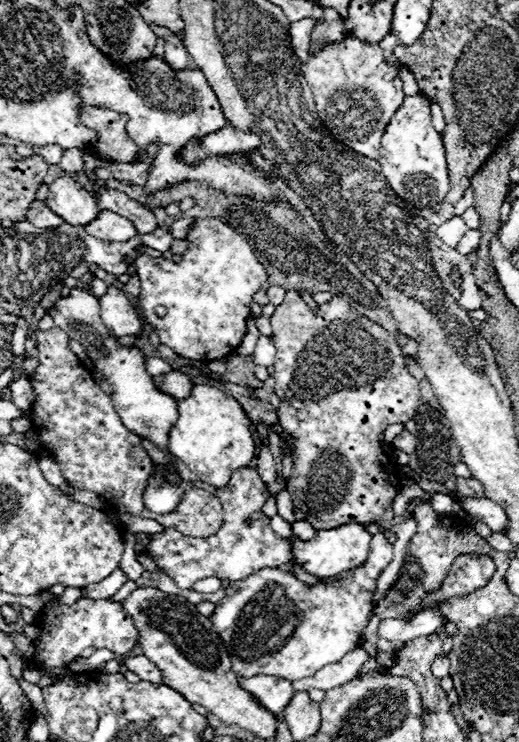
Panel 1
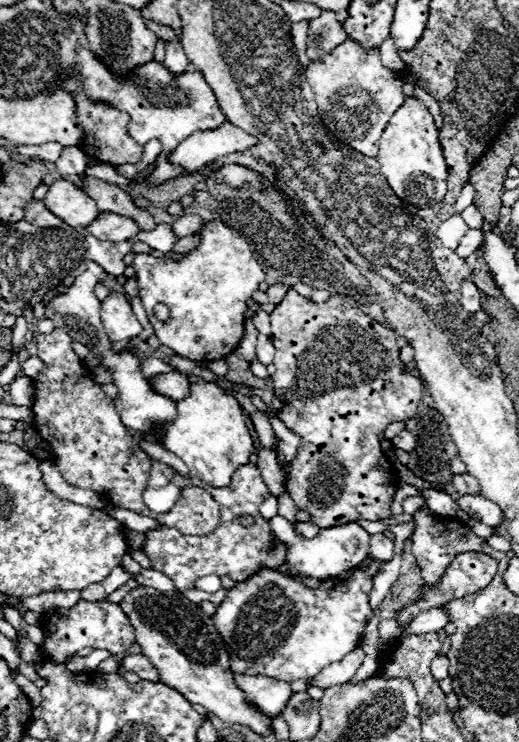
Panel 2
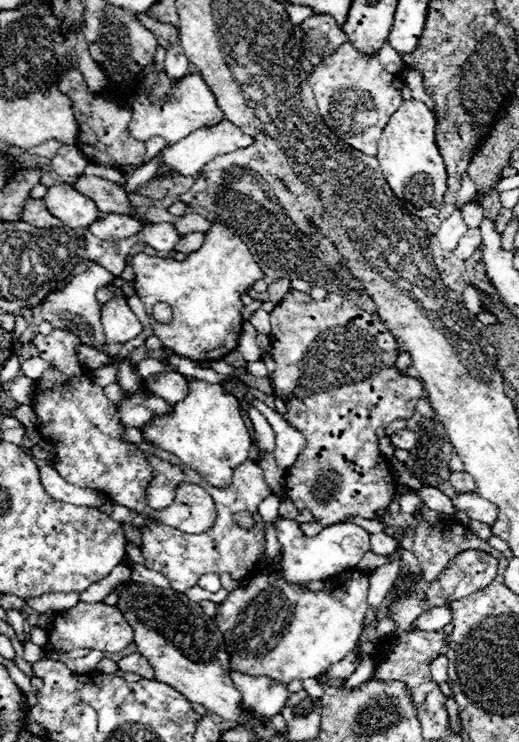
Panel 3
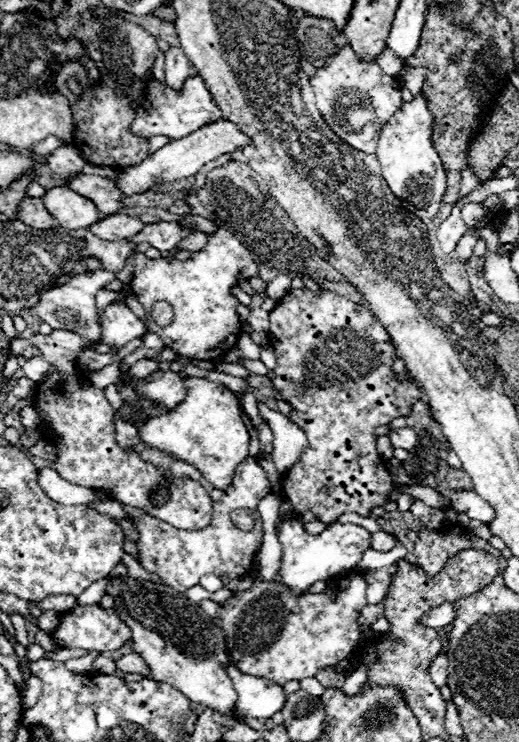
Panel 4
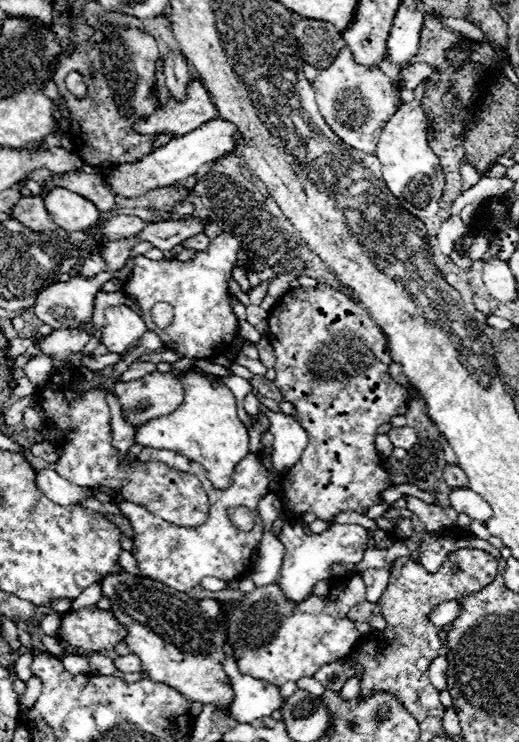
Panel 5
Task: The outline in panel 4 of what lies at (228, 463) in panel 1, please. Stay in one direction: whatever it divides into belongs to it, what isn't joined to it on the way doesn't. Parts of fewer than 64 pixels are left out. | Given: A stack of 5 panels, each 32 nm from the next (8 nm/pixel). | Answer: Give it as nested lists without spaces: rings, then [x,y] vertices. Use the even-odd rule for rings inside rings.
[[[184,376],[186,398],[170,414],[150,418],[138,428],[140,442],[150,448],[172,452],[188,464],[198,466],[214,488],[226,488],[232,482],[234,468],[248,456],[248,428],[238,410],[238,398],[218,382],[206,378]]]

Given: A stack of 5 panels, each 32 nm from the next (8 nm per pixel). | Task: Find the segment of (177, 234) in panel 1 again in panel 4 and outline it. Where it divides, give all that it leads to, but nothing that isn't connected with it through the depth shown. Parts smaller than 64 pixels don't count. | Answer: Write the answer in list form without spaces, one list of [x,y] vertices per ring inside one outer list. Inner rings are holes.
[[[192,214],[184,216],[184,218],[182,218],[182,224],[196,224],[196,226],[200,228],[200,232],[204,232],[204,234],[208,234],[208,236],[212,236],[212,234],[216,232],[216,228],[218,228],[214,220],[206,220],[206,218],[192,216]]]

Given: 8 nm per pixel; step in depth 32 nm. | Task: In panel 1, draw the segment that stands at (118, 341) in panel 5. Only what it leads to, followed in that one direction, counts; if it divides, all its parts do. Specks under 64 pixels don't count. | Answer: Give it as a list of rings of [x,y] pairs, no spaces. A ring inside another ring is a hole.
[[[108,288],[106,296],[100,298],[100,314],[104,326],[116,340],[124,336],[138,336],[142,330],[130,298],[118,288]]]

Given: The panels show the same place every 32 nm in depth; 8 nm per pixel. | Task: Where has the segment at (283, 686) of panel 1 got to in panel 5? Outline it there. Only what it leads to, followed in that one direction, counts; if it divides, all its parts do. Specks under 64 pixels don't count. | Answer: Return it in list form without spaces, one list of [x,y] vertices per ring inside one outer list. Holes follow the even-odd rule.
[[[224,642],[224,670],[234,684],[234,700],[226,710],[226,716],[238,724],[252,724],[258,718],[270,716],[272,710],[280,708],[280,690],[265,680],[248,678],[238,672],[232,646]]]

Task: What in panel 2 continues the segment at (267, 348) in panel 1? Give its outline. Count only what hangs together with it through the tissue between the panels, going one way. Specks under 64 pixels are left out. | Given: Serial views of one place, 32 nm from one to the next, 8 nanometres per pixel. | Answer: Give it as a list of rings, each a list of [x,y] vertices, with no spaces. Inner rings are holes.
[[[258,338],[256,346],[256,362],[262,363],[265,366],[273,363],[275,348],[270,338]]]

